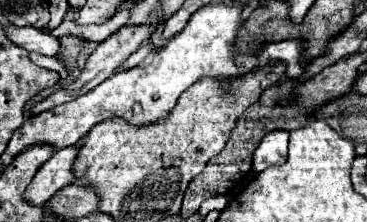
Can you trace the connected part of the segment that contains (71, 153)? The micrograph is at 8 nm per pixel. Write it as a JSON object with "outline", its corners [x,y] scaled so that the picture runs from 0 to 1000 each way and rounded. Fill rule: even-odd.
{"outline":[[[218,649],[180,658],[169,676],[153,676],[131,712],[131,730],[98,775],[98,793],[87,802],[87,820],[71,856],[71,901],[76,910],[87,910],[98,928],[114,928],[158,856],[207,820],[196,748],[202,748],[202,721],[213,703],[213,667],[218,667]]]}

